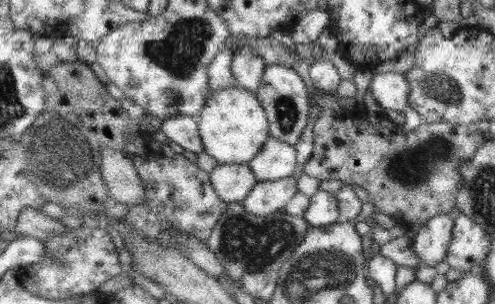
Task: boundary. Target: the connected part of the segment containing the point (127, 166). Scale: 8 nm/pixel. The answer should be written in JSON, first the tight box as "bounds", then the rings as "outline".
{"bounds":[101,150,146,206],"outline":[[[101,150],[101,175],[108,189],[108,197],[115,203],[136,206],[146,202],[146,189],[131,160],[122,151]]]}

